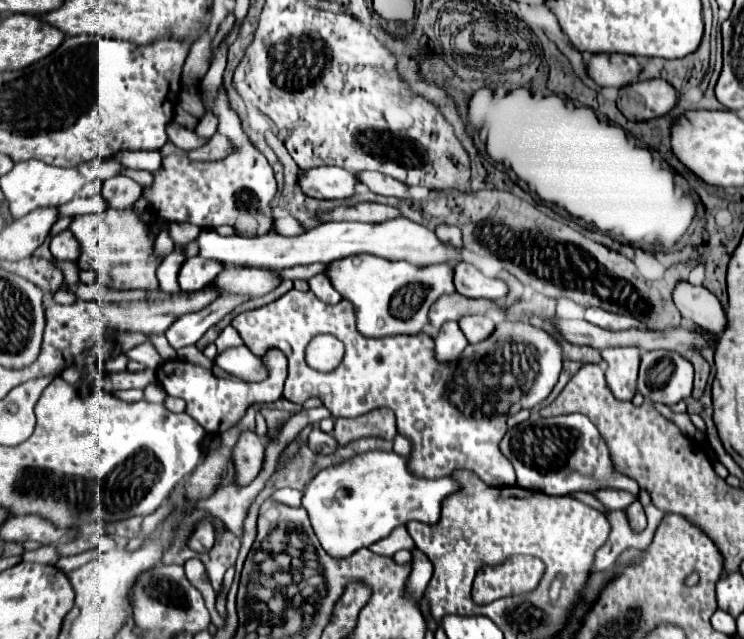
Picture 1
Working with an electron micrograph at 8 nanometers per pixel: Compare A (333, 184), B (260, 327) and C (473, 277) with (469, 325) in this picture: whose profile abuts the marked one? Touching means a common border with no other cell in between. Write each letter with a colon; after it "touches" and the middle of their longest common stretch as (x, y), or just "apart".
A: apart
B: touches (487, 336)
C: apart

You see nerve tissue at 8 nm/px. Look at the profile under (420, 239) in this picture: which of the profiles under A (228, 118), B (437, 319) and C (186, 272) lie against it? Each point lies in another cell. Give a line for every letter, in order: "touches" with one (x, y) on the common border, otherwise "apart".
A: touches (254, 235)
B: apart
C: touches (212, 259)

